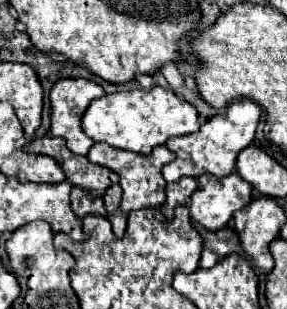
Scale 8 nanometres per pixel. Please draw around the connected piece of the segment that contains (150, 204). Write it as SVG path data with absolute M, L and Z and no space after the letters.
M93 144L87 158L95 164L101 164L113 172L119 172L119 184L123 188L123 200L121 200L121 210L131 212L139 208L161 208L165 204L165 186L167 182L161 176L161 168L175 160L175 154L167 146L155 148L155 152L147 156L135 156L133 152L123 152L119 148L111 148L109 144Z

